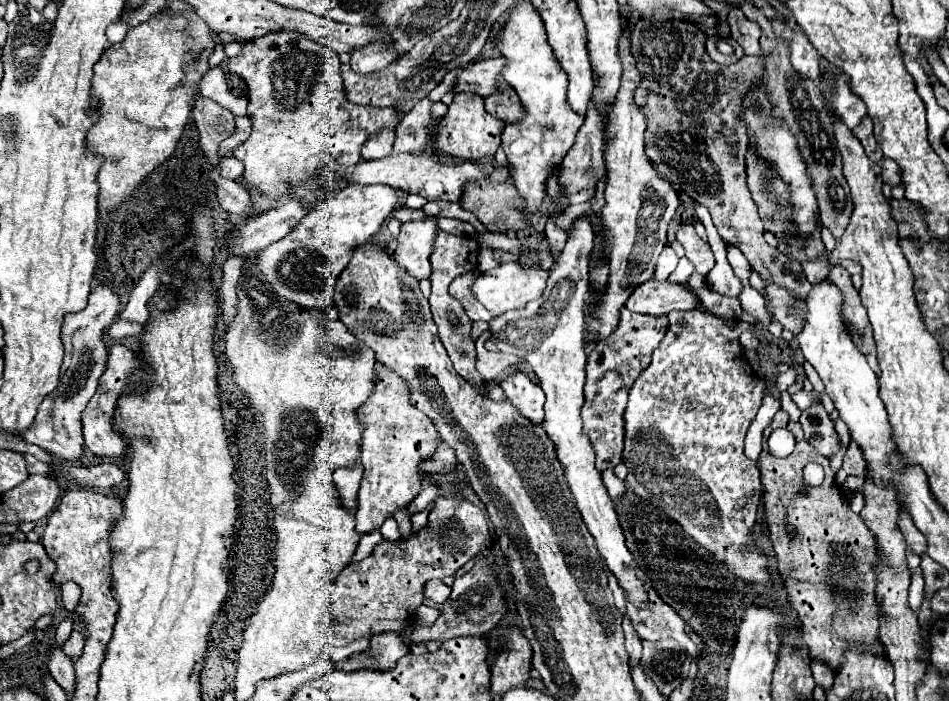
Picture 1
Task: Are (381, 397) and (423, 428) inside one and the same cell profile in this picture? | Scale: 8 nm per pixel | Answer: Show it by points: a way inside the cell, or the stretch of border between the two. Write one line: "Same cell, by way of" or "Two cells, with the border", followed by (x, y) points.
Same cell, by way of (404, 410)

